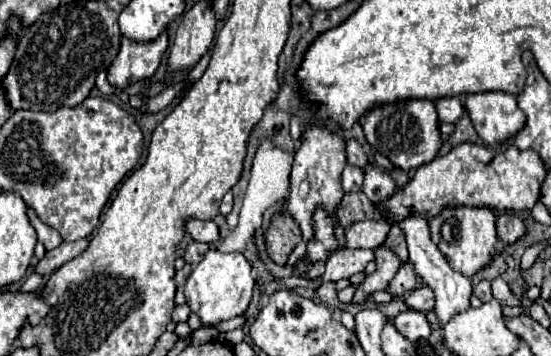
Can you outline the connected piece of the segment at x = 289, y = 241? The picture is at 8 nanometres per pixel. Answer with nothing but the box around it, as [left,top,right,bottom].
[267,214,301,264]

